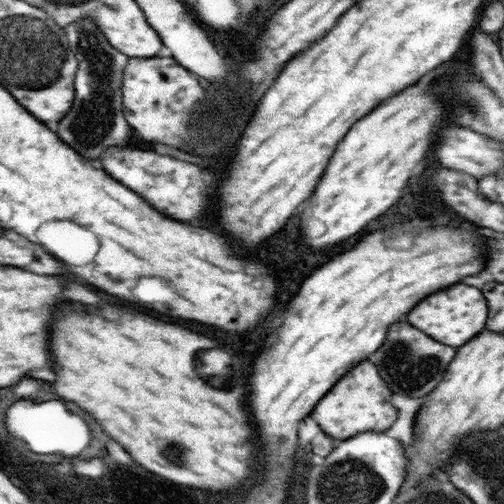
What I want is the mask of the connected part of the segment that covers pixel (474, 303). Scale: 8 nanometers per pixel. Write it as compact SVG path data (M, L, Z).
M454 284L422 300L406 318L412 326L426 332L434 340L458 348L484 330L486 318L488 318L488 306L486 306L486 298L478 288L466 286L466 284Z

